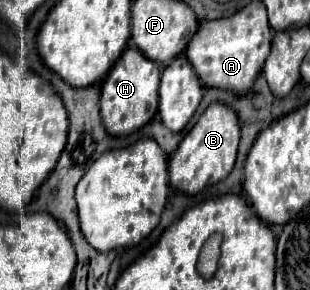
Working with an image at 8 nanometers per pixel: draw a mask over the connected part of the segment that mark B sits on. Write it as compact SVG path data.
M223 102L209 104L205 112L199 116L199 120L195 122L195 126L187 132L179 148L169 156L171 184L185 194L197 194L205 186L223 180L235 164L239 140L241 140L241 124L237 112Z

